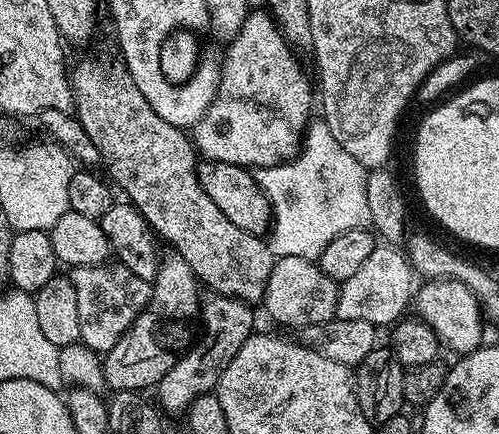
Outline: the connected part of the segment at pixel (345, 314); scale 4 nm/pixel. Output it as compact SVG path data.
M378 243L368 260L339 284L334 315L339 321L364 319L364 323L372 323L375 327L390 327L411 308L415 296L416 274L410 266L410 258L393 244Z

